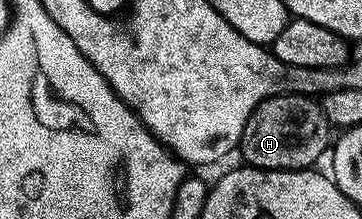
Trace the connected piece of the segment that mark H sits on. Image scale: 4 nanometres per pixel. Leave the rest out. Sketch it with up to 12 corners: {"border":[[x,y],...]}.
{"border":[[282,92],[251,112],[256,170],[316,167],[331,127],[312,97]]}

